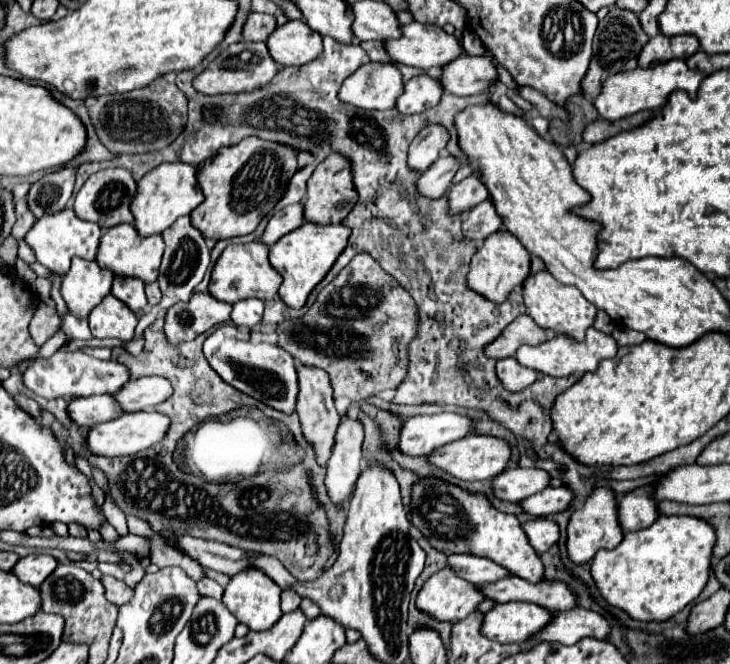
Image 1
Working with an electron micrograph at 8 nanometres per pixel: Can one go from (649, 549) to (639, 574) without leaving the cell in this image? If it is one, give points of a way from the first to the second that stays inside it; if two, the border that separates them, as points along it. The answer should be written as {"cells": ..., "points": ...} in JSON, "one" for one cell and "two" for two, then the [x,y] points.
{"cells":"one","points":[[640,562]]}

